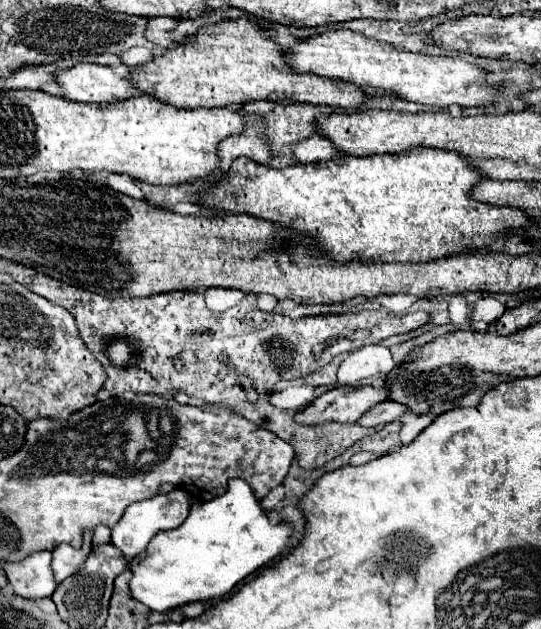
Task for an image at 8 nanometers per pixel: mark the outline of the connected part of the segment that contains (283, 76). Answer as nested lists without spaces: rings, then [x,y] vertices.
[[[244,18],[222,20],[200,28],[178,48],[166,50],[158,60],[134,66],[130,80],[134,80],[134,86],[142,94],[176,108],[214,108],[246,104],[252,100],[358,108],[366,100],[366,94],[350,82],[320,78],[314,74],[294,74],[288,68],[282,50],[284,48],[264,36],[262,28],[254,22]]]

